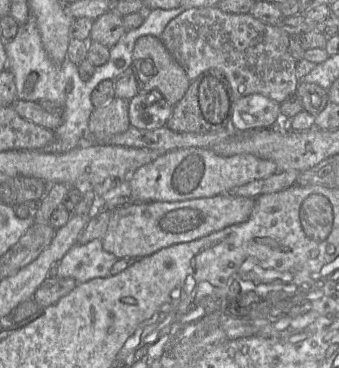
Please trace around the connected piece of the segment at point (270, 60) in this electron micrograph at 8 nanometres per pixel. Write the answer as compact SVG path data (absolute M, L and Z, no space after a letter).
M216 6L184 10L167 24L161 35L162 43L185 70L190 81L206 70L216 69L227 78L235 102L250 94L260 94L279 104L296 93L298 86L295 74L297 61L289 52L290 38L290 35L277 26L266 25L249 13L226 13Z

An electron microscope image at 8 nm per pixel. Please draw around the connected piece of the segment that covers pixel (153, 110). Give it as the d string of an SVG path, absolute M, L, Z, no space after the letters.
M160 92L138 93L129 100L130 126L140 130L155 130L166 126L174 106Z

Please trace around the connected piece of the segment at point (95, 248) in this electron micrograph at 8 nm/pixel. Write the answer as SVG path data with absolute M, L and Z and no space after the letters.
M102 241L76 244L58 262L58 278L72 278L78 284L109 276L118 258L103 249Z

